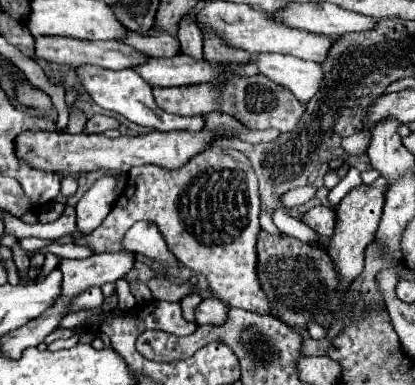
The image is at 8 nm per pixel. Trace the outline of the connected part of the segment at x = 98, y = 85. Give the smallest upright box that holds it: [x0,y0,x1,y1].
[76,67,204,131]

